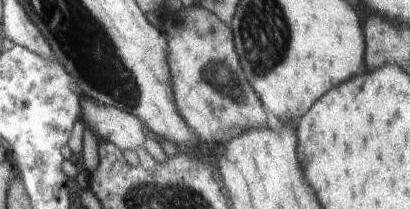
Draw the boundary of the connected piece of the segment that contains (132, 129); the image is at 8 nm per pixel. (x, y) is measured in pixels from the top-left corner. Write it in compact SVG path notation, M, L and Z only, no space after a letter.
M89 98L84 102L84 115L82 121L85 124L85 129L89 127L99 142L113 143L123 150L135 150L144 146L146 132L143 131L143 125L140 119L128 112L119 110L113 105L104 105L99 102L91 102Z

